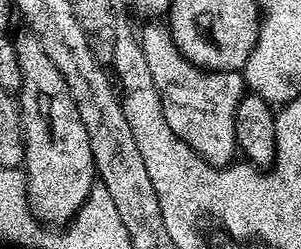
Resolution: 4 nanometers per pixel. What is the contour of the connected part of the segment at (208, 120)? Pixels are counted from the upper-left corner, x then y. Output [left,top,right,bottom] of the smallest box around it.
[140,21,248,167]

